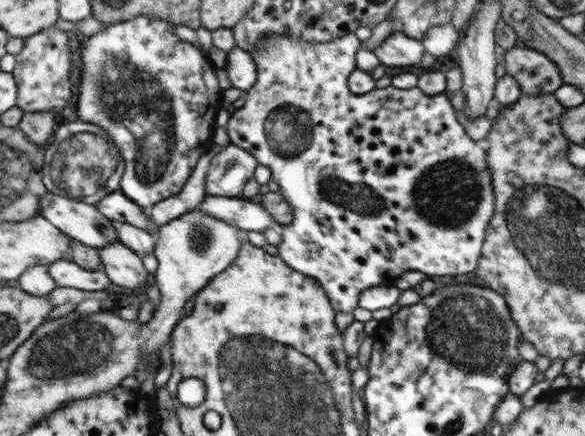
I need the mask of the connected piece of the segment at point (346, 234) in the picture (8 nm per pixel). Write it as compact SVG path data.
M270 33L261 41L258 51L250 51L257 63L256 84L246 91L245 103L230 115L227 134L230 143L249 151L260 165L271 169L272 181L278 183L279 193L290 204L294 221L284 225L280 230L281 242L277 245L278 256L296 271L314 278L335 304L336 311L352 313L358 305L358 297L365 289L376 285L394 287L396 279L404 271L421 271L427 276L455 277L472 273L479 267L482 258L486 229L494 211L494 190L491 184L491 173L487 164L487 150L484 144L474 141L464 127L456 121L454 107L450 105L446 93L428 96L418 87L397 89L392 86L384 89L375 88L363 95L349 91L348 77L356 69L356 53L360 41L356 34L350 33L331 42L316 43L303 39L292 39L287 34Z

